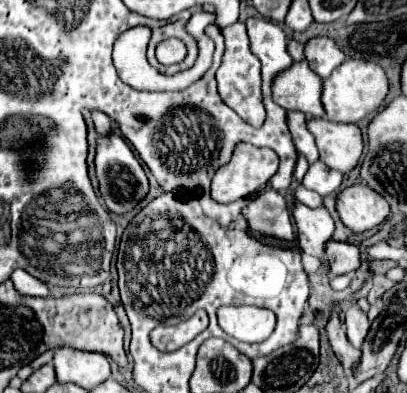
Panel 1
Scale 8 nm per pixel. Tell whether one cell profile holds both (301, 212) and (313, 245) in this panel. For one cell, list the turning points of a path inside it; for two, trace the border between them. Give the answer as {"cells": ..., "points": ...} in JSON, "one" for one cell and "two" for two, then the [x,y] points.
{"cells":"one","points":[[314,244]]}

